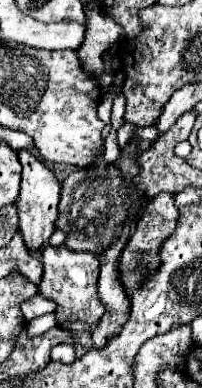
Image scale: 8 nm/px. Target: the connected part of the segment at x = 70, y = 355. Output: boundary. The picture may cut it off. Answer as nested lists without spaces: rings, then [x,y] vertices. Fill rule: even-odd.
[[[58,343],[52,347],[52,359],[54,361],[64,361],[64,363],[70,363],[74,361],[74,345],[72,343]]]

